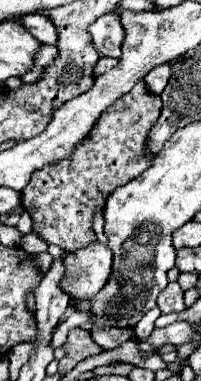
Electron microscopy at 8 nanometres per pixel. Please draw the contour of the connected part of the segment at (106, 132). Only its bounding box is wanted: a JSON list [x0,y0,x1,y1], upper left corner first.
[22,80,162,250]

